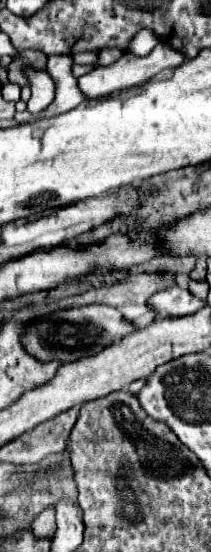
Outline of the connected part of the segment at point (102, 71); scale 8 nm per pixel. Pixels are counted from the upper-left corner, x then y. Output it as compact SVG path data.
M161 41L161 43L157 43L157 47L147 57L137 57L137 55L125 53L119 61L115 61L111 65L99 65L99 67L91 69L87 75L79 77L79 87L89 99L103 97L103 95L111 95L111 91L135 87L135 85L145 83L149 79L167 79L173 75L175 67L179 67L183 61L185 61L185 55L181 51L177 51L171 45Z

